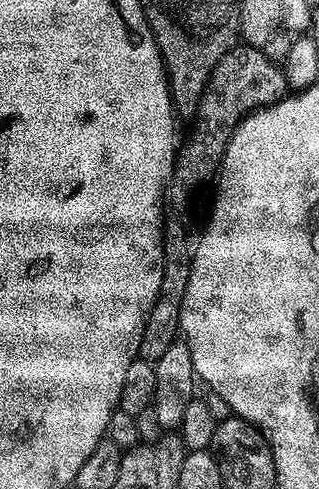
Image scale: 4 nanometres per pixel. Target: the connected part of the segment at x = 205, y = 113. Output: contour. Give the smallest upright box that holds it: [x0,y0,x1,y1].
[172,46,287,204]

